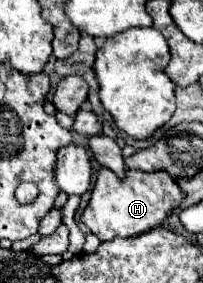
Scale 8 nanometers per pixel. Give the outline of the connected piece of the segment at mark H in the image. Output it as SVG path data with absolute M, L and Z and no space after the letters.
M101 168L97 174L95 188L91 192L91 200L81 216L81 222L101 240L113 240L115 236L121 238L133 238L141 236L163 222L171 216L171 212L183 202L185 194L177 186L173 178L165 172L137 172L137 170L127 170L127 178L121 180L117 178L109 168Z

